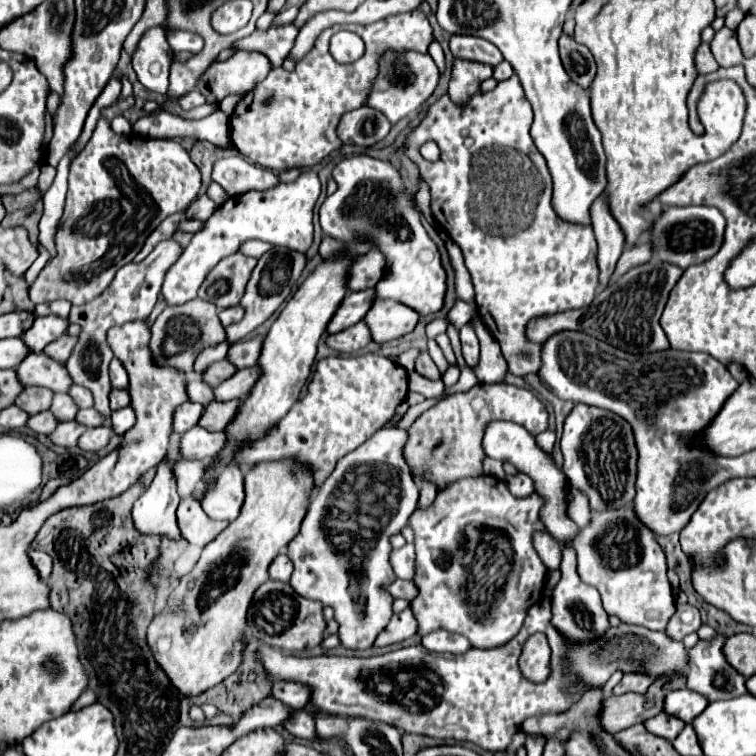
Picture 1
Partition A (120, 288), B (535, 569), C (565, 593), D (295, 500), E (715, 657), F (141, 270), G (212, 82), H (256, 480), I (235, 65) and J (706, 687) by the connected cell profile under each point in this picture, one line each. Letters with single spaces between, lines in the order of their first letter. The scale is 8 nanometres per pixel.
A F
B
C
D H
E J
G I

